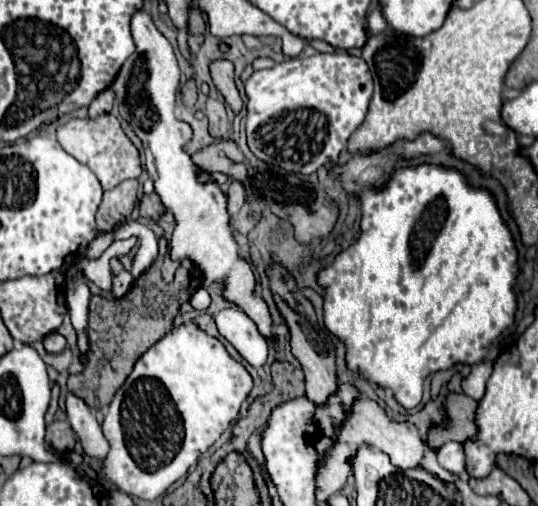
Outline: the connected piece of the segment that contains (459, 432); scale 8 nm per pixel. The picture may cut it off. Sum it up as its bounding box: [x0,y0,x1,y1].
[430,394,478,448]

